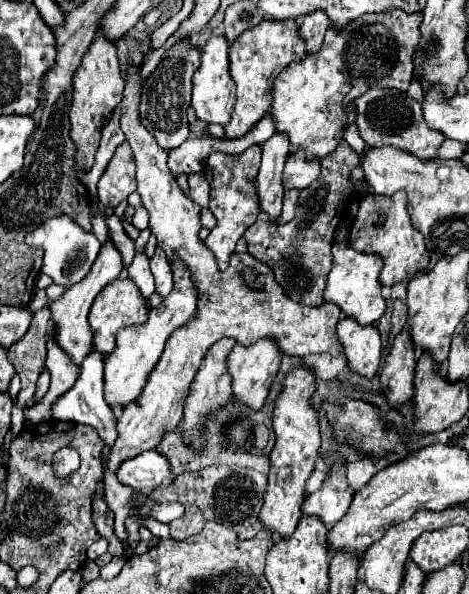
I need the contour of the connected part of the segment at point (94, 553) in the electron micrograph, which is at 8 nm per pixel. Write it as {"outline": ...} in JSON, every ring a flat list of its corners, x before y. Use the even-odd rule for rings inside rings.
{"outline":[[106,538,96,540,96,542,88,548,88,560,96,560,96,558,102,556,106,550,108,550,108,540,106,540]]}

